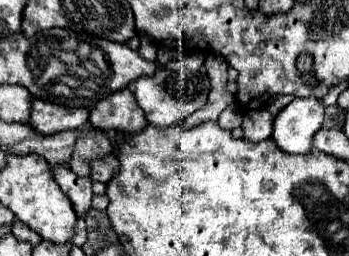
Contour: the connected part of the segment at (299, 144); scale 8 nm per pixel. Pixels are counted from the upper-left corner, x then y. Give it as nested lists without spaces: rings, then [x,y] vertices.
[[[294,98],[274,120],[272,138],[288,154],[310,154],[314,134],[324,124],[324,104],[320,98]]]

